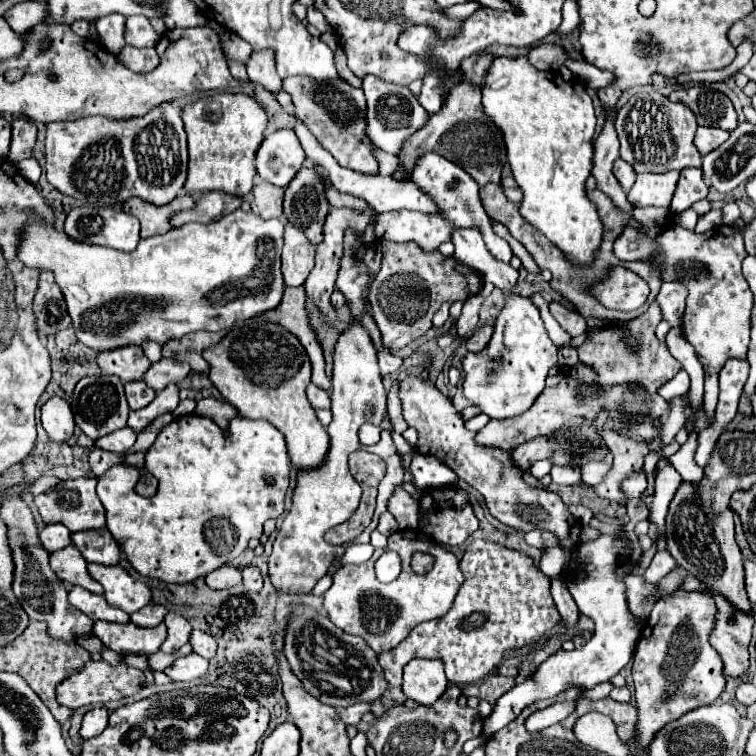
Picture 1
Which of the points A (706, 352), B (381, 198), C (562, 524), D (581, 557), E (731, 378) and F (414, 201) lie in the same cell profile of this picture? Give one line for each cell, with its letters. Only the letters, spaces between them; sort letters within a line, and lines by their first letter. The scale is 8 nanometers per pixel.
A
B F
C
D
E

